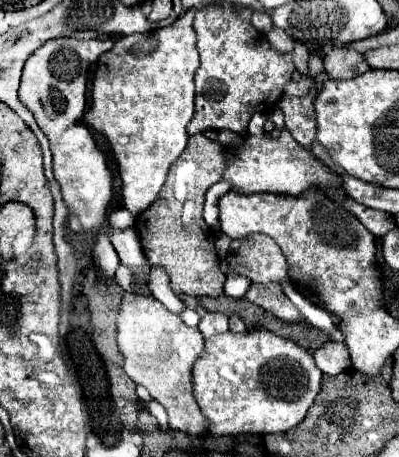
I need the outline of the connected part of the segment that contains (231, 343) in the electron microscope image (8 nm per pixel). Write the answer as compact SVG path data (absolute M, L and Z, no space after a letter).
M247 329L245 333L227 331L205 341L205 351L193 367L195 399L209 419L211 435L239 435L239 433L285 433L303 421L307 409L313 405L321 389L321 371L311 353L289 339L271 331Z

